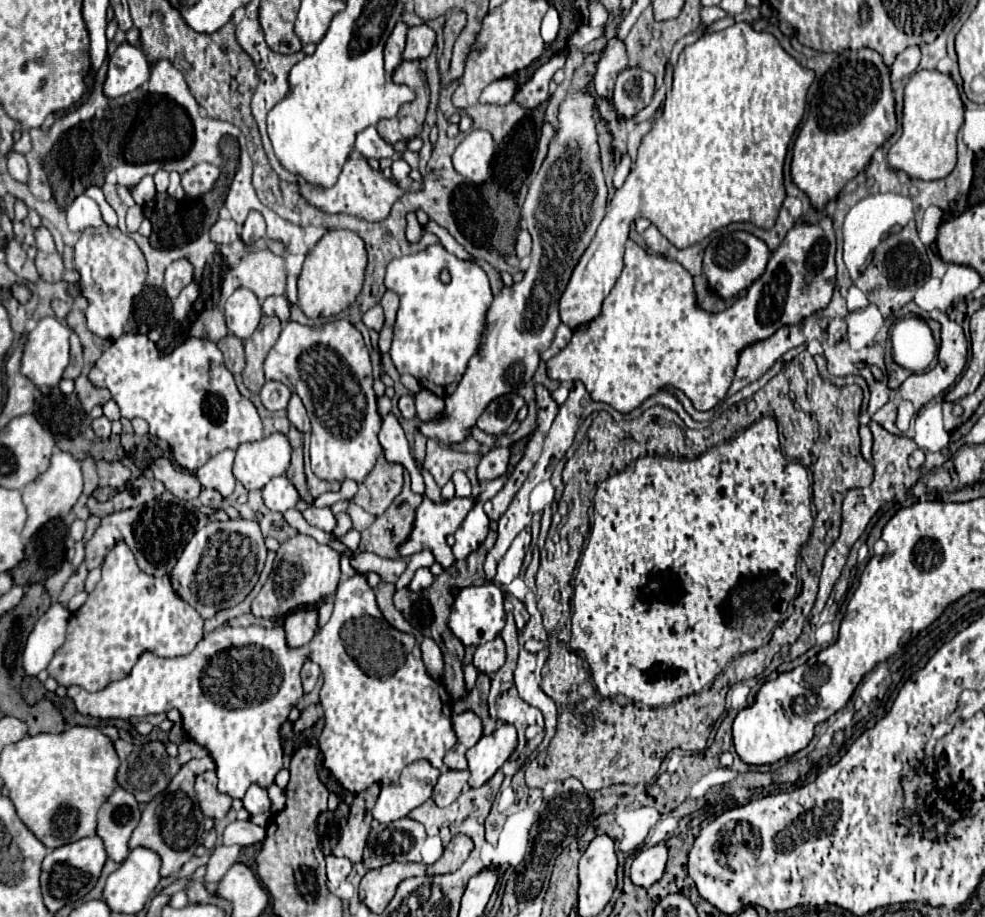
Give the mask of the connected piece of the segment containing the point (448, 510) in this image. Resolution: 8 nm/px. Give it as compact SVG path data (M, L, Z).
M475 495L465 497L465 499L453 497L453 499L443 501L443 503L439 503L439 505L433 503L433 501L429 501L429 499L423 499L423 503L421 503L419 509L417 509L415 527L413 527L409 539L399 547L399 555L401 555L403 559L407 559L407 557L411 557L411 555L417 553L417 551L431 549L431 551L435 553L435 559L437 559L445 569L451 567L451 565L455 563L455 557L453 557L453 553L451 553L451 547L445 543L445 537L457 531L457 527L463 523L465 515L467 515L469 509L473 507L473 501L475 501Z

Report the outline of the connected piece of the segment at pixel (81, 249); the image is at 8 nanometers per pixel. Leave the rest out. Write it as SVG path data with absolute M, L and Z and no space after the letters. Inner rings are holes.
M105 223L101 227L87 227L73 247L73 269L79 273L77 289L89 303L85 309L87 327L99 337L119 339L123 335L123 327L131 315L133 297L141 293L141 289L145 285L145 277L147 277L147 263L145 263L141 249L129 235L121 233L119 227L109 227Z

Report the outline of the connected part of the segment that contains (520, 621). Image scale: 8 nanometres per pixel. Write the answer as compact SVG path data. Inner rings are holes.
M507 593L507 597L509 597L509 601L513 603L513 615L515 615L515 623L517 623L517 627L521 629L527 621L529 621L529 613L527 613L527 607L523 605L523 601L519 601L517 597L513 597L513 595L509 595Z

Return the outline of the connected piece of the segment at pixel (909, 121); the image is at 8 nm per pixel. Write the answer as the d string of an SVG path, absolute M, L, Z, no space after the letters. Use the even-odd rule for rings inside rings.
M915 71L905 87L903 133L889 149L889 165L913 179L933 181L947 177L957 163L957 131L963 123L963 101L957 83L941 71Z

